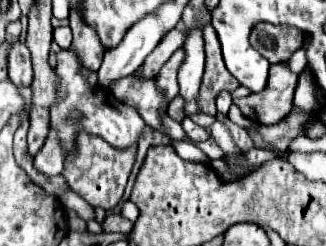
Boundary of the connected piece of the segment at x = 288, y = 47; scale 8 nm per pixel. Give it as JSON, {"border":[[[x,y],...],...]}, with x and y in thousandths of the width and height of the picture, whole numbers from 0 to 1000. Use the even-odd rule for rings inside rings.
{"border":[[[798,89],[767,130],[767,179],[828,252],[877,252],[920,195],[920,138],[883,106],[840,106]]]}

